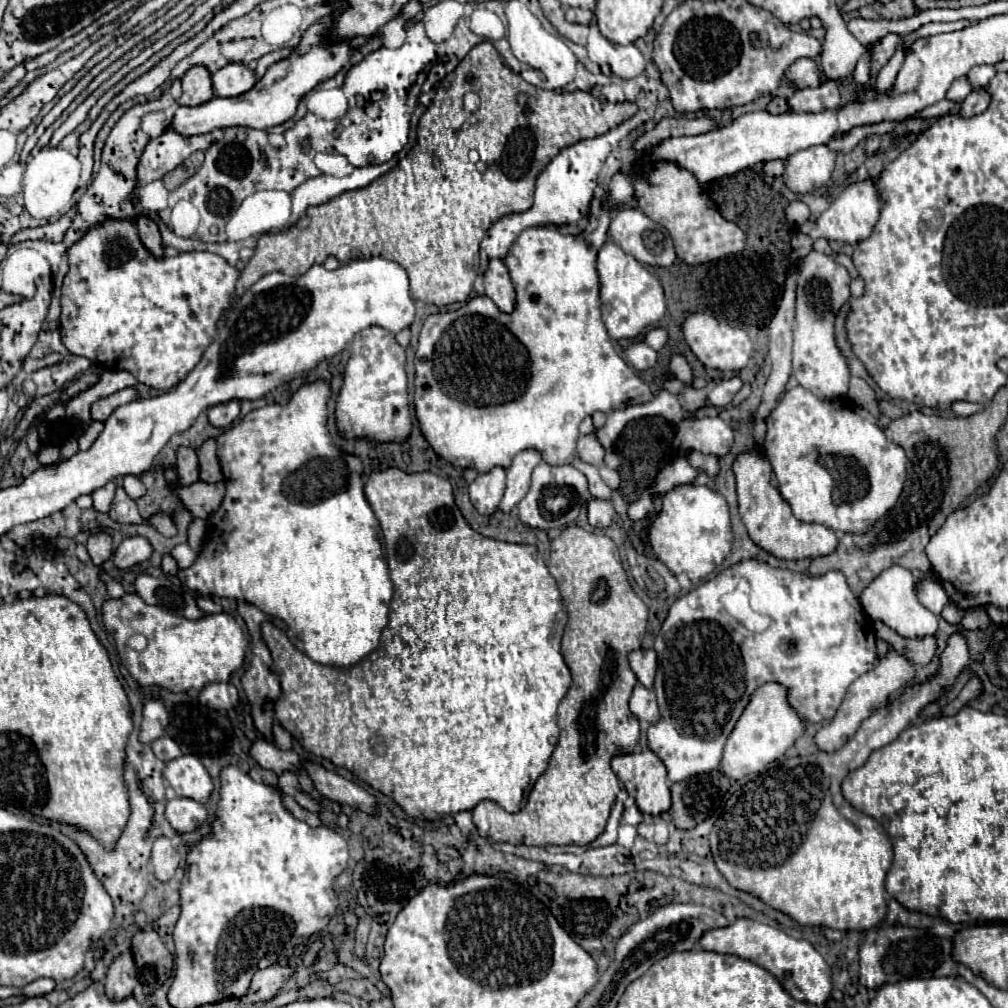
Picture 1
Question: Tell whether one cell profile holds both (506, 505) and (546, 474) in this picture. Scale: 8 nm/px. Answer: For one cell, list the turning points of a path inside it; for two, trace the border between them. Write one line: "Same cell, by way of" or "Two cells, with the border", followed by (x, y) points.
Two cells, with the border (516, 509), (523, 500), (523, 497), (529, 492), (532, 472), (544, 460)

